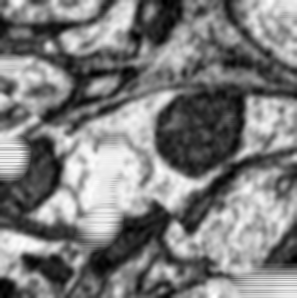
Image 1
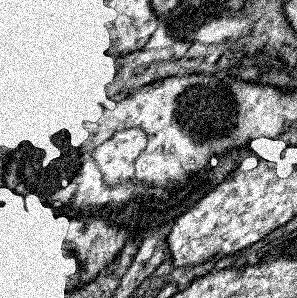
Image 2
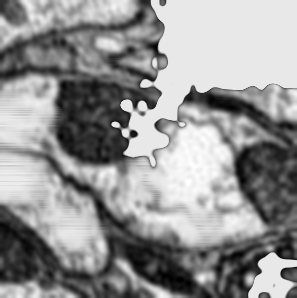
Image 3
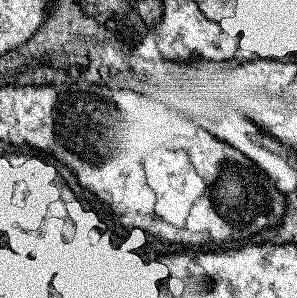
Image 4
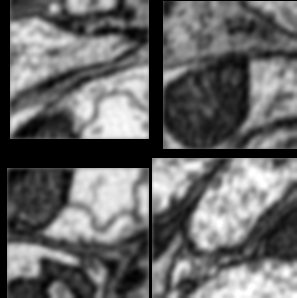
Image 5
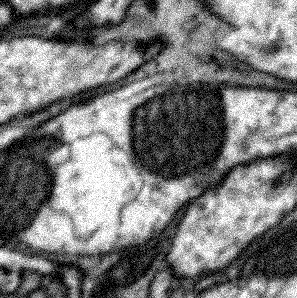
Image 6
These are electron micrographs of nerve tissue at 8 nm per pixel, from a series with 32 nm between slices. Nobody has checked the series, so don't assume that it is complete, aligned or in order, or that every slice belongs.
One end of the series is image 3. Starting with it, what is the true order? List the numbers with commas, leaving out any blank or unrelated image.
3, 6, 5, 1, 4, 2

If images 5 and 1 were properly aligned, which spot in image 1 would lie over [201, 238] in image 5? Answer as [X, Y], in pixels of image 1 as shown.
[185, 244]

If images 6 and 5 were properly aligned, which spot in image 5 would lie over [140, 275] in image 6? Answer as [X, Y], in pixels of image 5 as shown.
[164, 250]

